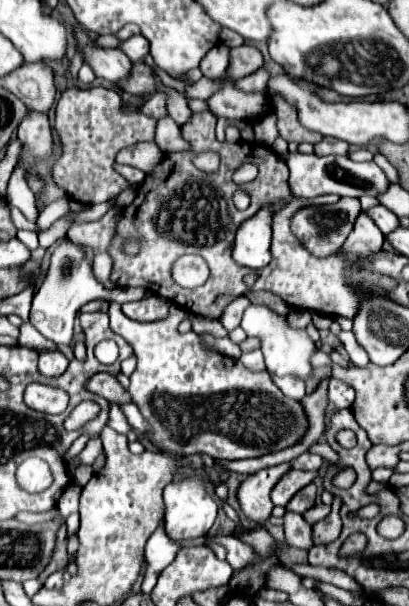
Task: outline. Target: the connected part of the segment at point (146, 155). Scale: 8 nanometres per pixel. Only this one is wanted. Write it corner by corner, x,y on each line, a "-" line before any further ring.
134,144
134,148
124,148
122,152
118,152
116,162
140,168
142,172
150,174
162,162
162,158
164,154
156,144

